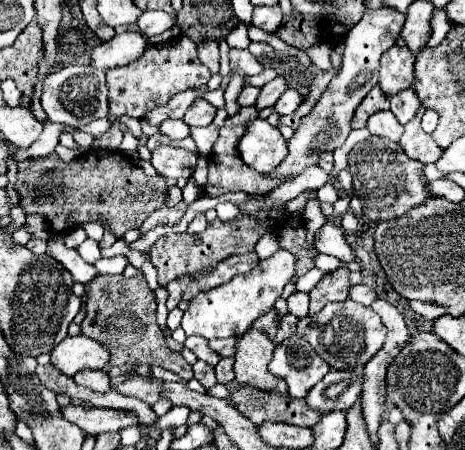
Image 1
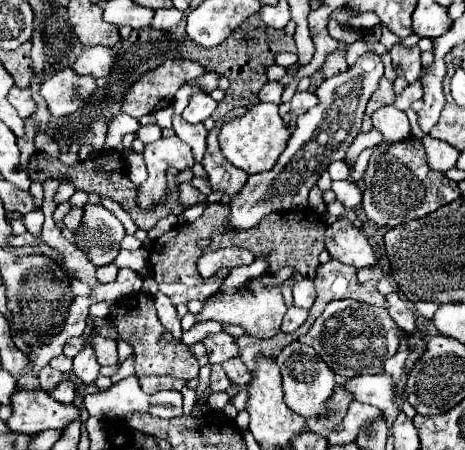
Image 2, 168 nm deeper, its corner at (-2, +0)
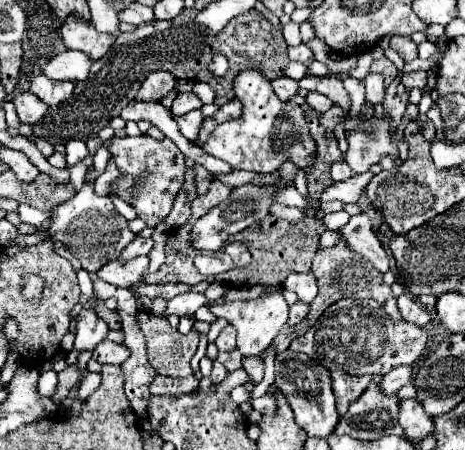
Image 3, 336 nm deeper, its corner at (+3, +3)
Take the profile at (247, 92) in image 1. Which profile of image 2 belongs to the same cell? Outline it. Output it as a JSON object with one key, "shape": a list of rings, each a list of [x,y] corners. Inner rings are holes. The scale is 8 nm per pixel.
{"shape":[[[268,82],[268,84],[264,84],[264,86],[260,88],[258,98],[260,98],[260,102],[274,102],[274,104],[280,104],[282,90],[284,90],[282,84],[278,84],[278,82]]]}

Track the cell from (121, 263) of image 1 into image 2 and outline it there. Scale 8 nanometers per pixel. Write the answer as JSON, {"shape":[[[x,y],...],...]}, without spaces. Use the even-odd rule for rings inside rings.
{"shape":[[[138,248],[138,250],[120,250],[120,254],[114,258],[116,268],[132,268],[134,272],[140,272],[148,262],[148,250]]]}

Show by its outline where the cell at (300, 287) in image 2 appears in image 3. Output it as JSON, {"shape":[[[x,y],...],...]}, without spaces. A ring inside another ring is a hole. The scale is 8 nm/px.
{"shape":[[[291,273],[285,279],[285,289],[295,291],[303,303],[311,303],[317,295],[317,279],[313,273]]]}

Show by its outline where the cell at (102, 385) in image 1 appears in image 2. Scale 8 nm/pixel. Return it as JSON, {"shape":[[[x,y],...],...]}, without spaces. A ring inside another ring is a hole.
{"shape":[[[84,348],[76,358],[74,358],[74,368],[72,372],[84,382],[84,384],[94,384],[96,378],[100,376],[100,364],[96,362],[96,356],[92,348]]]}

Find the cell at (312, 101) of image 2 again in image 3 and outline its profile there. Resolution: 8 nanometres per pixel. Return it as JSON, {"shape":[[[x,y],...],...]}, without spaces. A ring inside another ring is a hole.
{"shape":[[[311,91],[305,99],[307,99],[307,105],[311,105],[311,107],[313,107],[315,111],[319,111],[319,113],[329,111],[331,105],[333,105],[333,101],[331,101],[329,97],[325,97],[325,95],[321,95],[321,93],[315,93],[315,91]]]}

